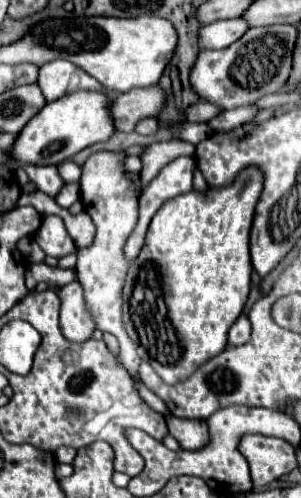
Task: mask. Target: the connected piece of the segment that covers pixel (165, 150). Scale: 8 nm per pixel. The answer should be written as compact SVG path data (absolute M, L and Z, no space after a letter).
M167 140L167 142L155 142L145 146L143 154L141 154L141 162L143 162L143 170L141 170L141 180L143 186L149 184L149 180L171 160L175 160L177 156L193 156L195 154L195 146L189 142L181 142L181 140Z

